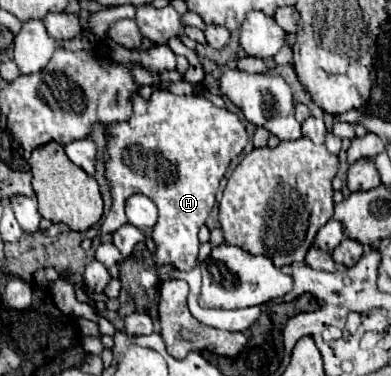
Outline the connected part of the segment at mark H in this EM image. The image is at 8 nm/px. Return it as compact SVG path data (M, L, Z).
M154 90L148 100L142 98L140 94L134 94L130 98L130 104L132 104L130 120L104 126L106 132L104 168L106 168L106 180L110 182L112 206L106 218L102 220L102 232L113 233L127 223L126 200L133 194L146 194L158 206L158 222L152 228L152 240L156 242L154 262L158 266L172 264L180 270L190 270L196 266L198 260L198 246L200 246L198 228L206 222L216 202L216 190L230 160L244 150L248 142L248 132L236 114L214 106L208 98L198 94L178 96L168 90Z

